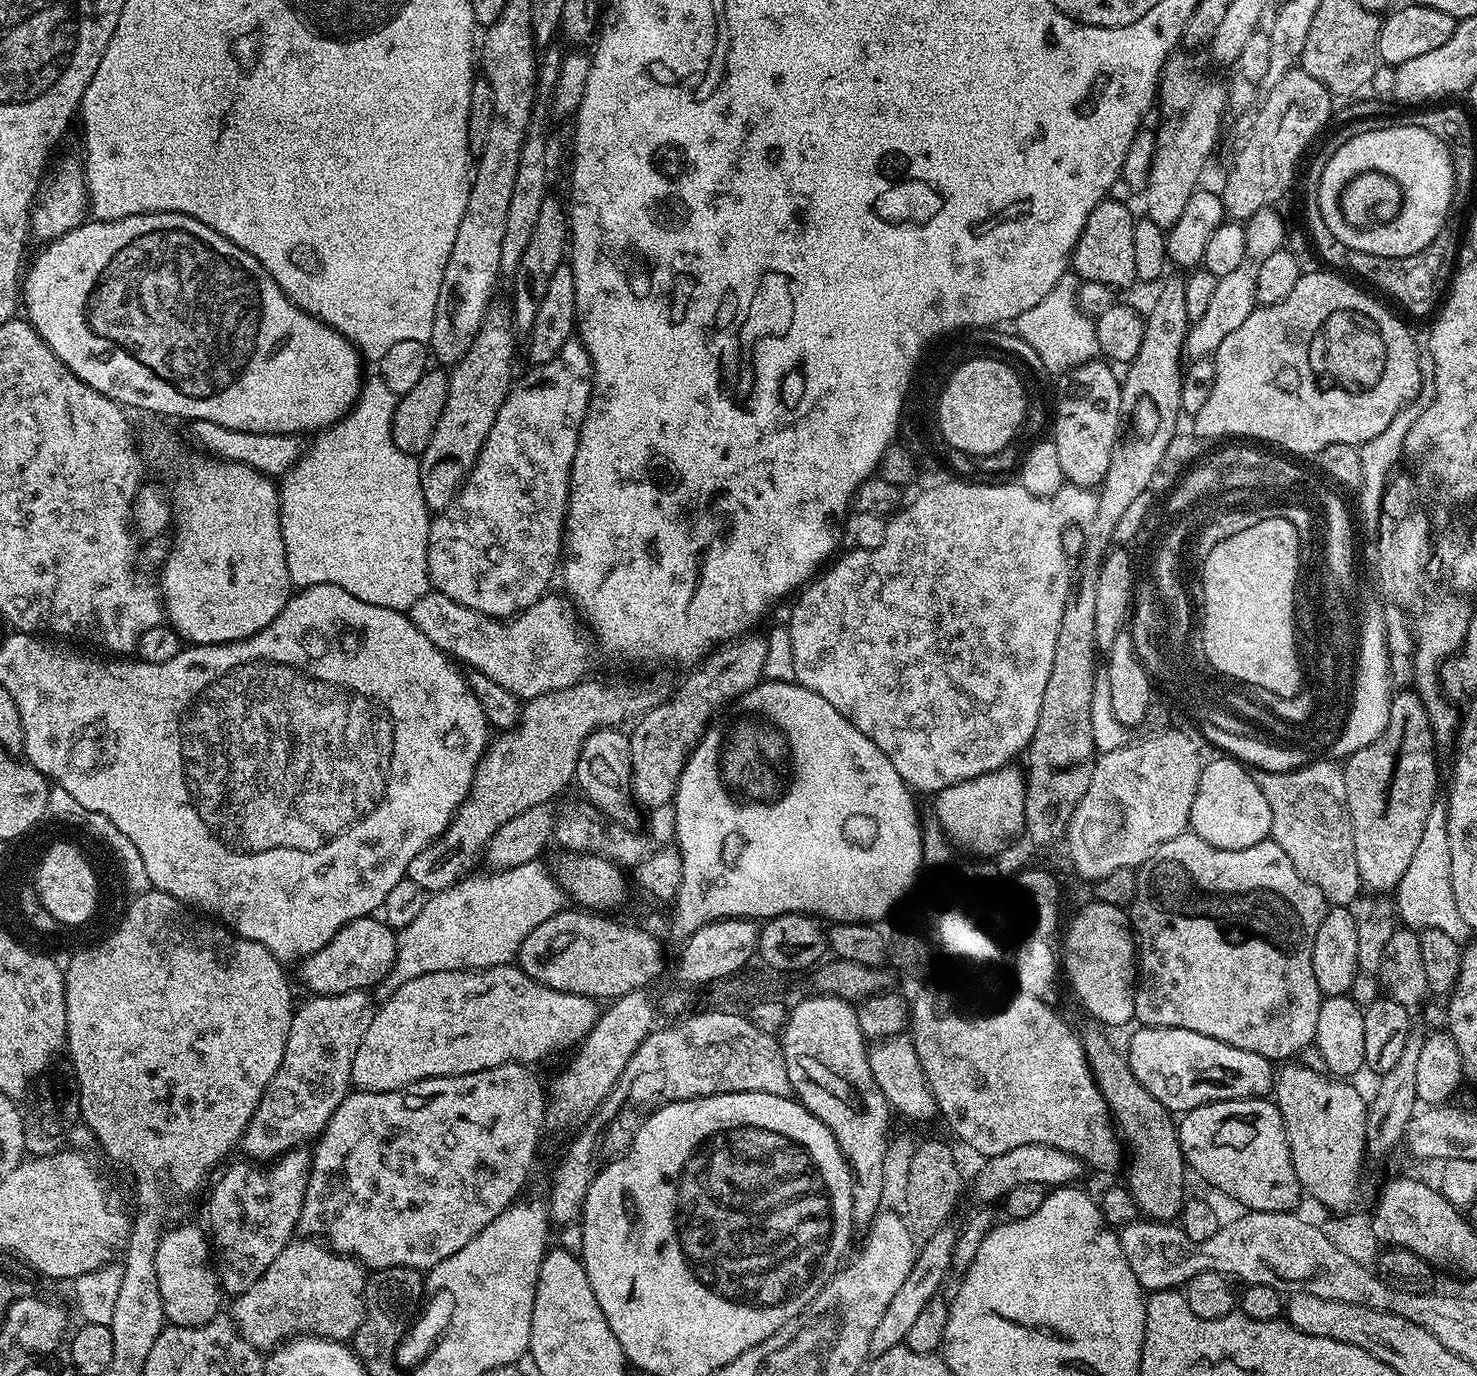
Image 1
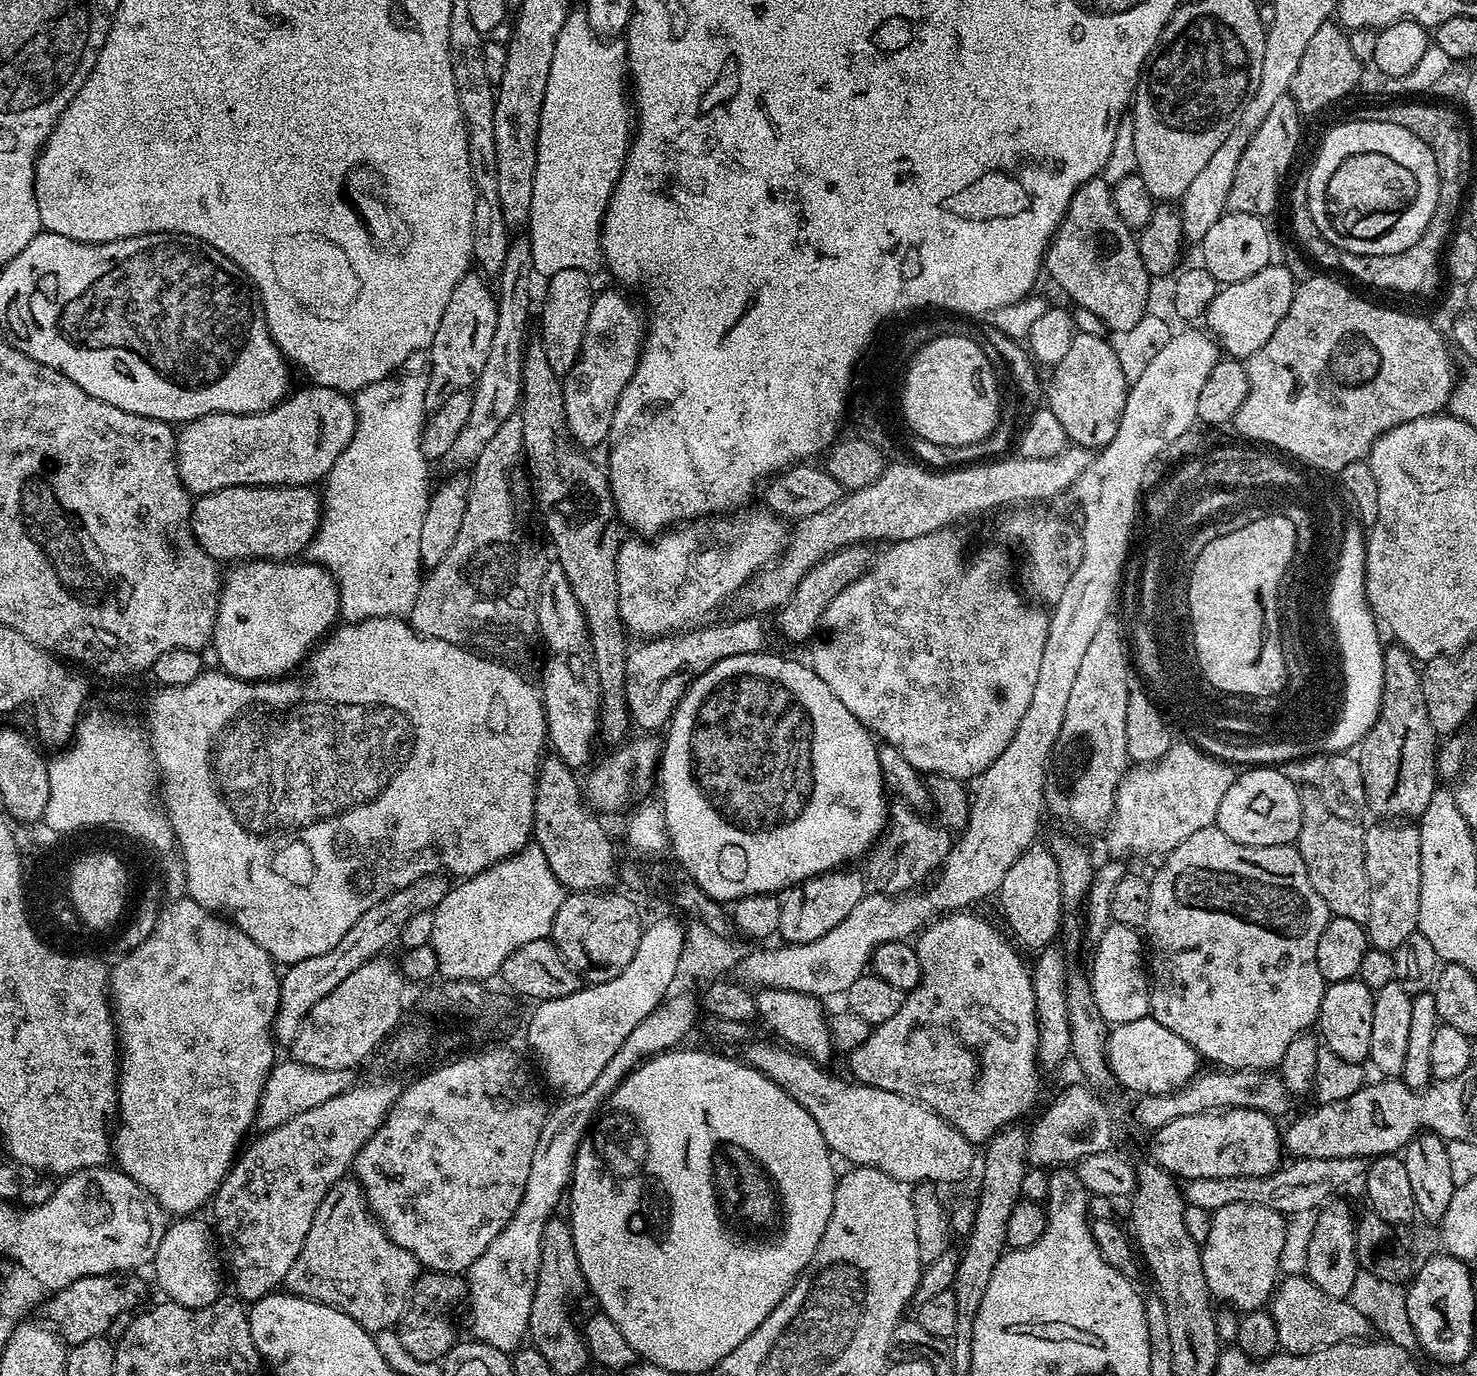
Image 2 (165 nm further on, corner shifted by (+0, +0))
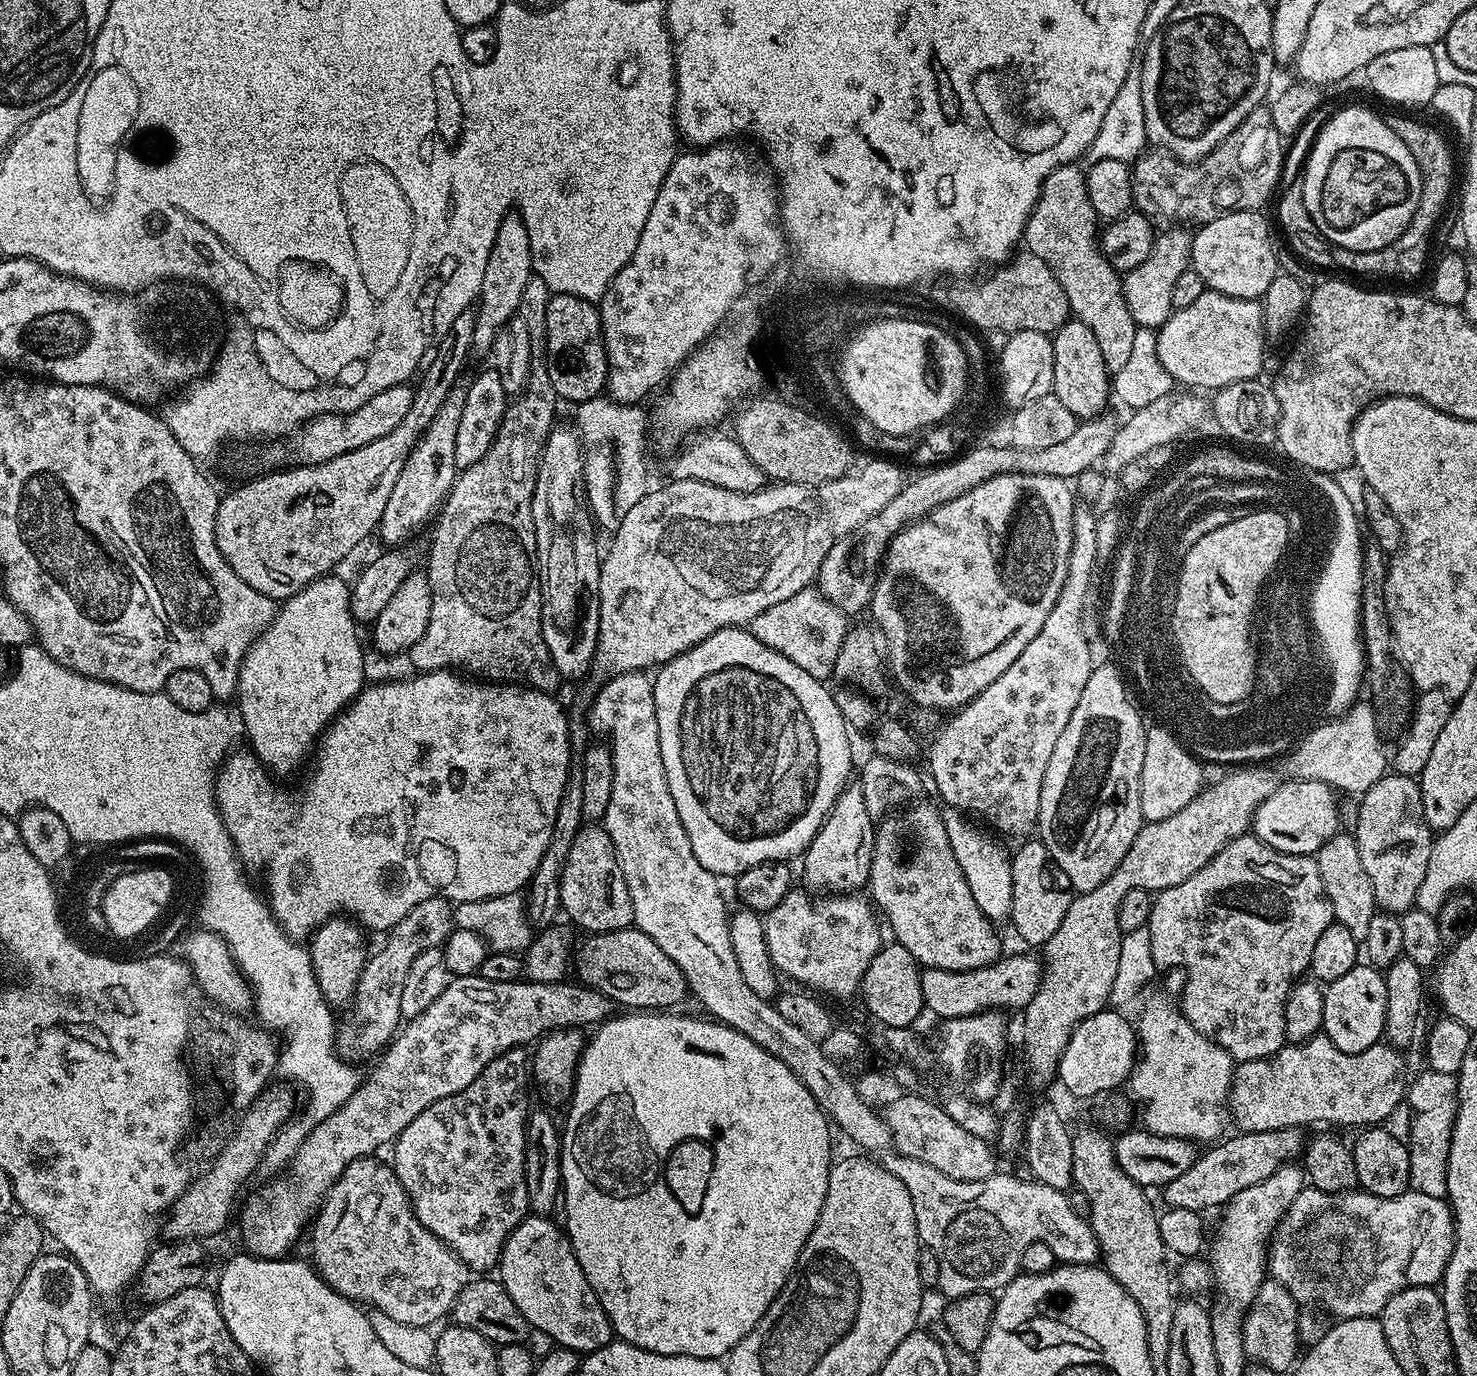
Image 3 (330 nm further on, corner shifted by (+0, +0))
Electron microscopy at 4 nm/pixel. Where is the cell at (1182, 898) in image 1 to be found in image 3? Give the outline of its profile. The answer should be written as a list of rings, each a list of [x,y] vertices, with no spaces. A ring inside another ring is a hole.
[[[1245,834],[1232,840],[1213,858],[1198,874],[1190,874],[1186,882],[1178,882],[1178,886],[1170,886],[1166,890],[1155,893],[1152,901],[1152,913],[1148,919],[1150,930],[1150,946],[1154,954],[1154,962],[1160,970],[1179,970],[1184,974],[1184,986],[1178,996],[1180,1009],[1184,1016],[1206,1038],[1210,1038],[1218,1046],[1222,1046],[1233,1061],[1257,1060],[1272,1056],[1280,1048],[1285,1047],[1284,1031],[1286,1030],[1286,998],[1290,990],[1310,969],[1310,954],[1314,954],[1314,945],[1322,935],[1322,930],[1334,922],[1330,898],[1326,898],[1326,890],[1322,886],[1322,874],[1318,874],[1318,866],[1312,856],[1295,856],[1274,850],[1263,844],[1255,834]]]

